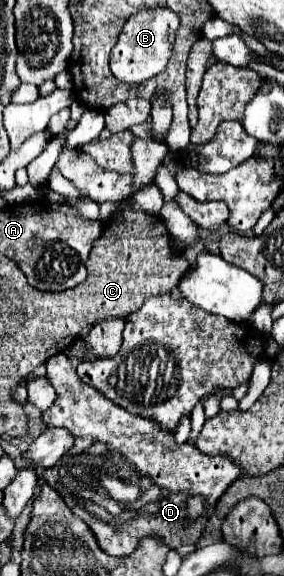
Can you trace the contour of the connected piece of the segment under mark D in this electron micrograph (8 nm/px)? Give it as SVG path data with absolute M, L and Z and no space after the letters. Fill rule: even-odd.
M64 353L50 357L46 361L46 371L46 377L54 385L58 397L54 405L42 413L42 421L46 427L68 429L74 435L74 447L54 467L44 471L44 479L52 489L58 491L70 511L90 527L98 547L112 557L126 557L136 551L144 537L152 535L162 539L162 543L166 543L170 549L178 549L180 545L196 545L208 517L214 513L216 501L232 485L232 481L244 475L244 471L230 463L230 459L220 455L208 457L200 453L194 443L176 445L174 435L162 431L150 419L132 415L114 405L110 399L94 391L78 377L76 369ZM96 487L108 489L110 497L96 497Z

